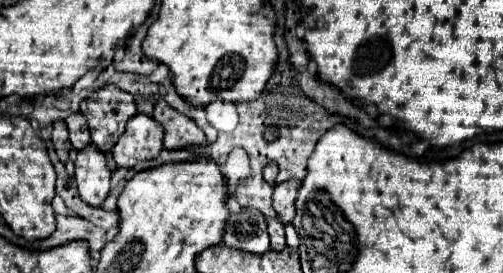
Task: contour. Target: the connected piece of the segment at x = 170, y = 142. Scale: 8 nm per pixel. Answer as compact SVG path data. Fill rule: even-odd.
M163 98L157 100L153 116L165 128L165 148L185 148L191 144L203 146L207 142L201 128L193 124L189 116L171 108Z

